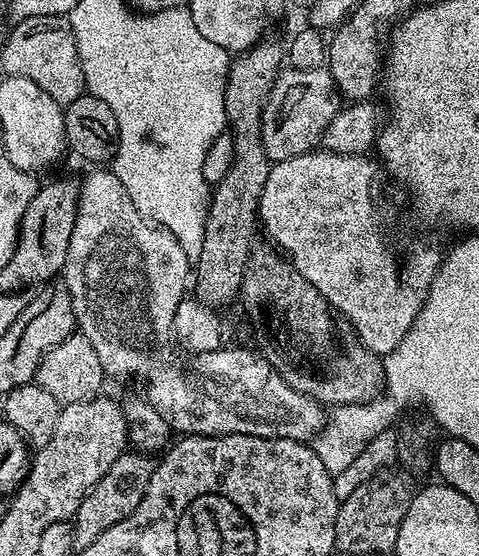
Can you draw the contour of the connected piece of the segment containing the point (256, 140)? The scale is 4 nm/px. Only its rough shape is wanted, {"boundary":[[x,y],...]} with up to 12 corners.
{"boundary":[[265,39],[228,66],[234,163],[211,190],[195,300],[239,298],[270,168],[264,100],[285,46]]}

